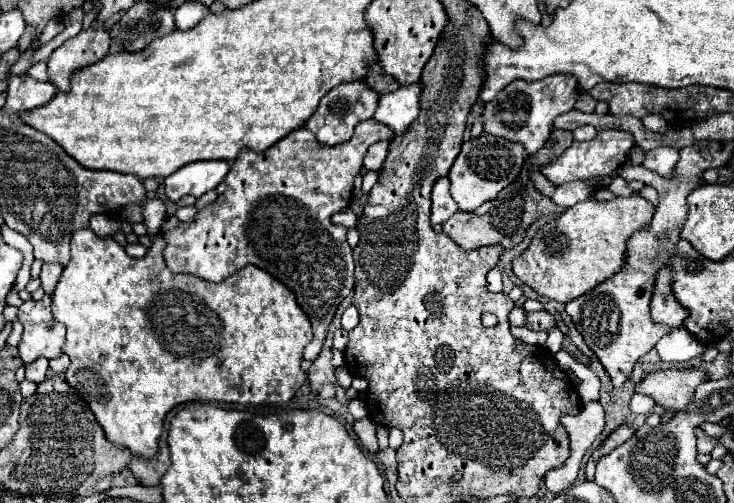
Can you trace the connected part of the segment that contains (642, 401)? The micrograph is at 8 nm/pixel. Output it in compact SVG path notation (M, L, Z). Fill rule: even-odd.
M634 394L634 398L630 400L630 410L634 414L650 414L654 406L656 406L654 398L650 400L650 396L644 396L644 394Z

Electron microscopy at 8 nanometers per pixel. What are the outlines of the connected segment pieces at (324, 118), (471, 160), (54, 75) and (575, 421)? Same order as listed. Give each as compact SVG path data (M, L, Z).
M346 82L346 84L332 88L324 96L318 110L306 122L306 128L314 132L316 140L320 140L320 144L328 144L328 146L344 144L352 138L352 132L358 122L372 118L376 106L378 106L378 94L372 92L364 82Z
M486 132L478 138L464 142L462 150L448 174L448 178L452 182L450 194L456 200L458 208L464 212L472 212L486 200L494 200L500 190L504 190L508 184L512 184L518 178L524 158L526 158L526 150L522 144L504 140L500 136L492 136Z
M102 28L82 30L78 36L66 40L56 48L48 60L50 82L60 90L70 90L70 76L84 66L90 66L102 60L108 54L110 36Z
M588 402L584 404L580 416L566 416L566 430L570 434L570 446L574 448L572 450L572 456L570 460L574 458L574 462L580 462L586 448L592 446L594 438L602 432L604 428L604 410L598 402Z

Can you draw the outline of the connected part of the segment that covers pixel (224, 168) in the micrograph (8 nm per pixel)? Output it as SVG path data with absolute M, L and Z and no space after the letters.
M224 160L186 164L178 172L164 178L166 196L174 202L178 202L186 194L200 198L208 190L214 190L226 178L228 170L230 170L230 164Z

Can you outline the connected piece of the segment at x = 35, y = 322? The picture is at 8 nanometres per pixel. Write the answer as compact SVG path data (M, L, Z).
M44 296L38 302L24 302L18 308L18 320L24 326L22 340L18 344L18 354L24 364L30 364L42 356L52 360L62 354L66 328L54 320L50 310L50 296Z

